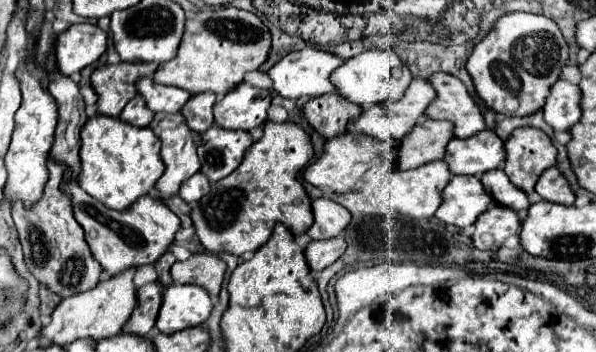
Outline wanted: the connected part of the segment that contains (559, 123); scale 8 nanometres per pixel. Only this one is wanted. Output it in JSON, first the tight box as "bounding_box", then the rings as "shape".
{"bounding_box":[542,79,580,131],"shape":[[[558,79],[550,87],[550,95],[542,109],[544,121],[554,131],[568,131],[580,119],[580,87]]]}

